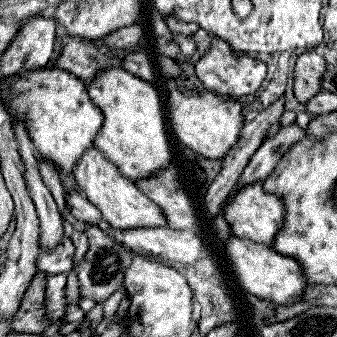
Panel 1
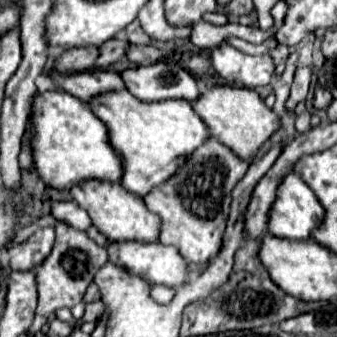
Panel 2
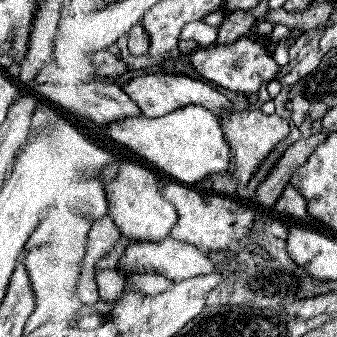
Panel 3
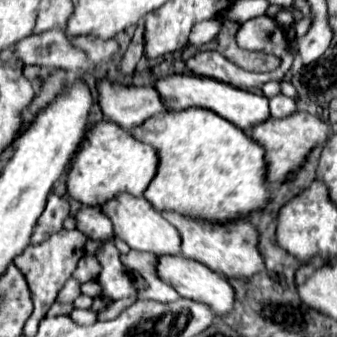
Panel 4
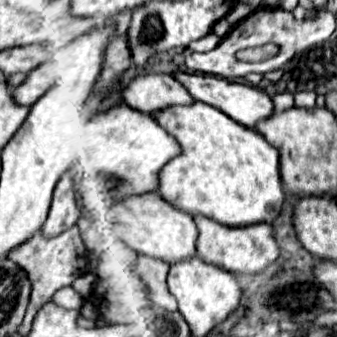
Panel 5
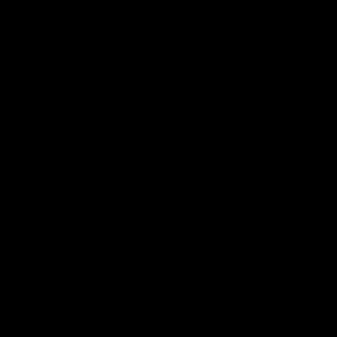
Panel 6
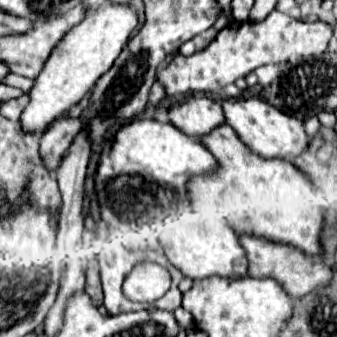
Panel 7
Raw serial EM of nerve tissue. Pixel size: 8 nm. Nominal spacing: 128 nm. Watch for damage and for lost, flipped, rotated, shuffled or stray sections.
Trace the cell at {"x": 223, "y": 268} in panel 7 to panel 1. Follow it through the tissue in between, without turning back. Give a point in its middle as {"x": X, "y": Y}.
{"x": 120, "y": 203}

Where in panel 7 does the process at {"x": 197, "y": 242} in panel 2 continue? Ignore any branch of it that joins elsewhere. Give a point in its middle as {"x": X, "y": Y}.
{"x": 300, "y": 274}

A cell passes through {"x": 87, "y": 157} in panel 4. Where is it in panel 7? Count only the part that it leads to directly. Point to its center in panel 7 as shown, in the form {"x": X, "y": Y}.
{"x": 140, "y": 180}

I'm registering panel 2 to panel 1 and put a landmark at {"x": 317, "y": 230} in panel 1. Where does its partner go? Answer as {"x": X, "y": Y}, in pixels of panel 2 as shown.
{"x": 336, "y": 213}

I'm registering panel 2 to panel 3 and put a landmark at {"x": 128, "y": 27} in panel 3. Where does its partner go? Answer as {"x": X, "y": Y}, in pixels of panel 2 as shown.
{"x": 139, "y": 17}

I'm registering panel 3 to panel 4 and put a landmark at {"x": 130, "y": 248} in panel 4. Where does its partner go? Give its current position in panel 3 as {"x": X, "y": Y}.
{"x": 137, "y": 241}

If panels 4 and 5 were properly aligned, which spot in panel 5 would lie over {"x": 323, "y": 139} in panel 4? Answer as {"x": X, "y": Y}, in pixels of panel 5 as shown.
{"x": 311, "y": 132}

